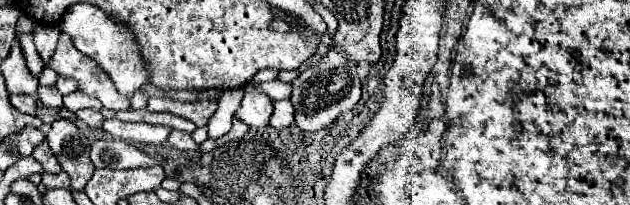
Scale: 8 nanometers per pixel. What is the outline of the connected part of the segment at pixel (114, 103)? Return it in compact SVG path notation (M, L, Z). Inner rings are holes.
M61 33L57 51L53 59L47 63L47 67L55 69L63 77L75 79L81 85L83 93L97 97L107 109L125 111L131 107L129 97L123 97L115 89L111 77L103 69L99 69L99 65L95 65L91 57L79 53L79 49L71 45L71 37L67 37L67 33Z

